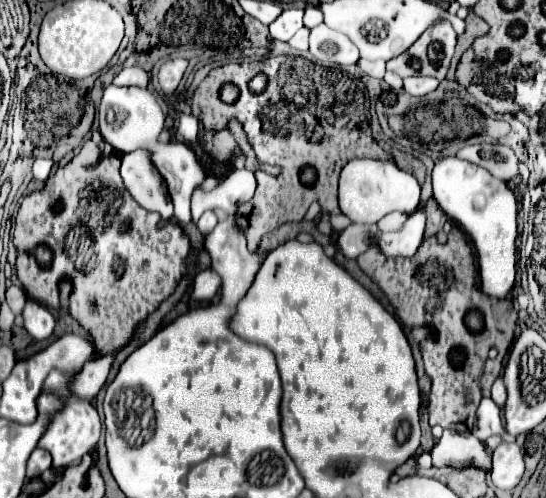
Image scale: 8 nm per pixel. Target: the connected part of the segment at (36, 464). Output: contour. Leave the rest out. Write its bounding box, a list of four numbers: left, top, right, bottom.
[27,449,51,477]

